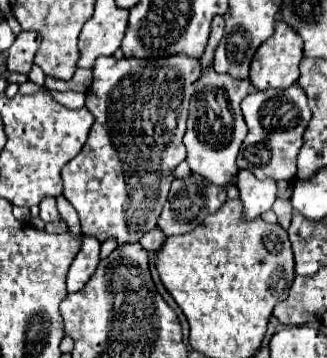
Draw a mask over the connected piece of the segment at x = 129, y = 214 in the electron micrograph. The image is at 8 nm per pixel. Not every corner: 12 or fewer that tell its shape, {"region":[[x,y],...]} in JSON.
{"region":[[101,56],[61,170],[81,232],[135,244],[185,160],[197,58]]}

